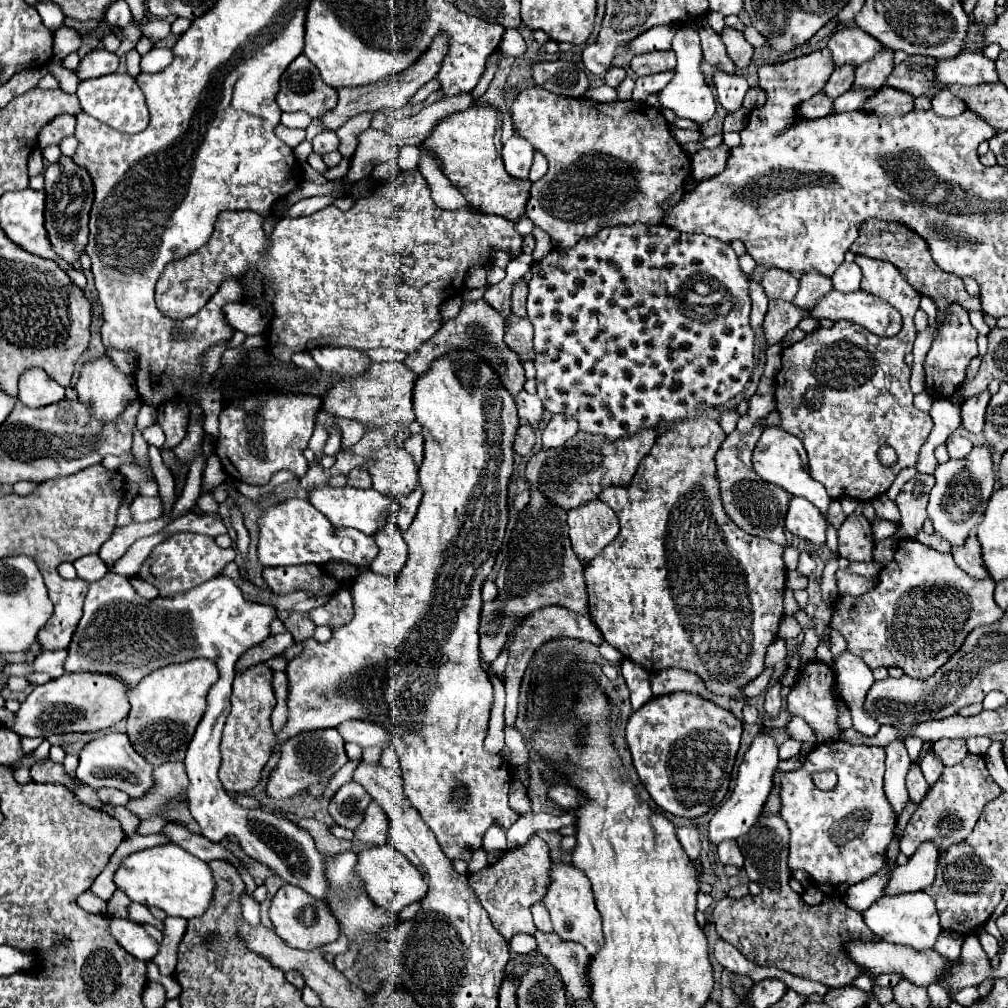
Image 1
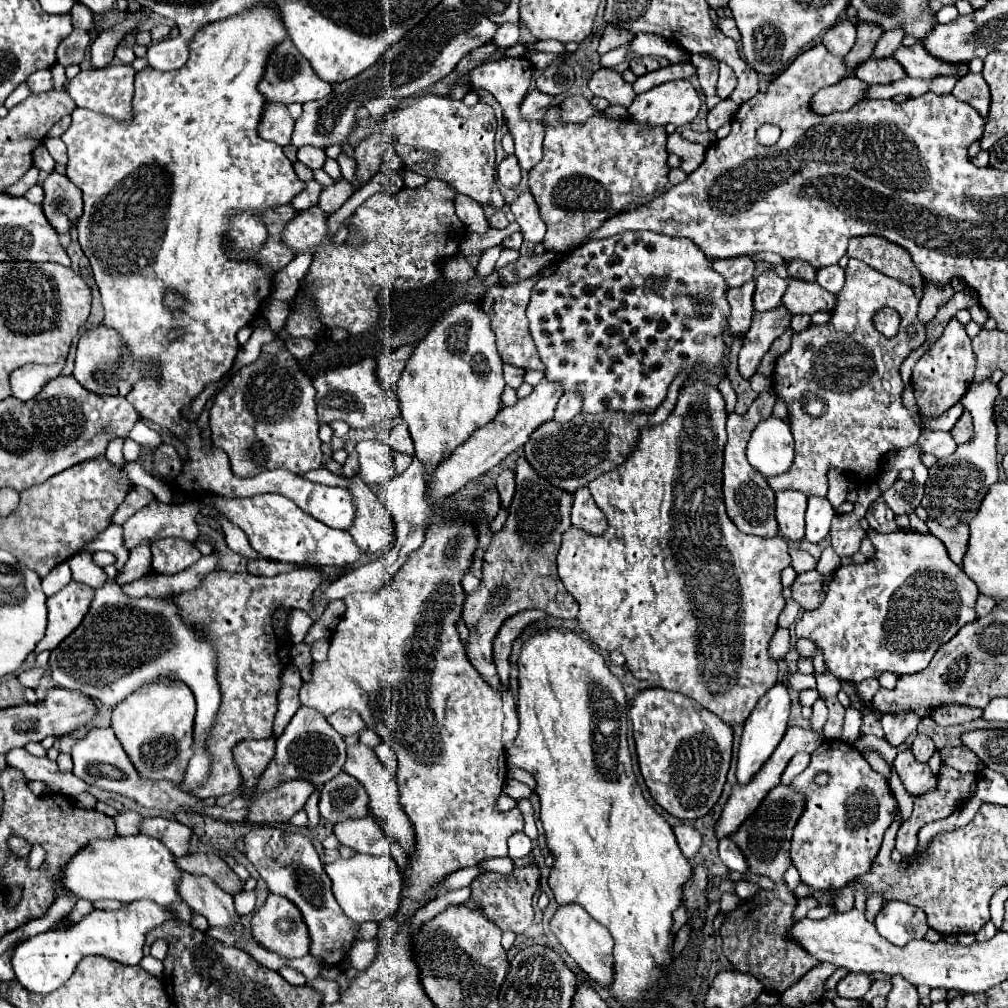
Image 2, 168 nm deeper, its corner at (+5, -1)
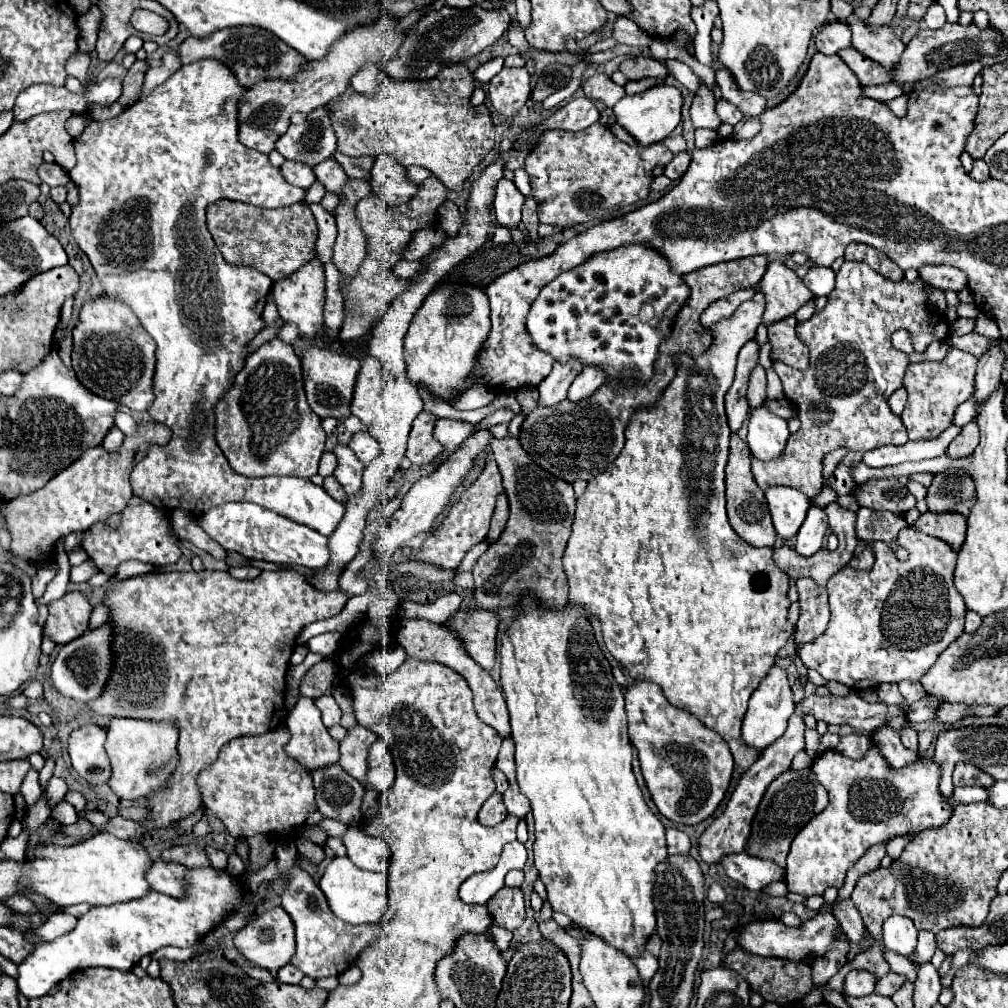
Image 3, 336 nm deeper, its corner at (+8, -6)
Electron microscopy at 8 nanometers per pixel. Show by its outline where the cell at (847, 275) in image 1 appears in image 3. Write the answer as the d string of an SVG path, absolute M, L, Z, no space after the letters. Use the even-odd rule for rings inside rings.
M812 266L806 272L806 276L804 276L804 284L810 288L812 294L816 294L816 296L828 296L834 290L836 274L832 272L832 268Z

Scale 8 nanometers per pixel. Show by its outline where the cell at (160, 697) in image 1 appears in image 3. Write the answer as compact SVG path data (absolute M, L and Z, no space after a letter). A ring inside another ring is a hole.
M112 718L106 738L106 756L110 760L110 790L124 800L144 798L164 786L170 772L178 764L178 728L166 722L142 722L132 718Z

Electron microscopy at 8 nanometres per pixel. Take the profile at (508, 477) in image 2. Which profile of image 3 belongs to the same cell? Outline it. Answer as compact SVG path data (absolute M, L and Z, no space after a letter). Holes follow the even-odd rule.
M502 494L496 502L496 510L494 510L494 516L492 516L490 532L488 532L488 538L486 538L488 544L494 544L500 538L500 534L506 526L506 520L508 520L508 498L506 498L506 494Z

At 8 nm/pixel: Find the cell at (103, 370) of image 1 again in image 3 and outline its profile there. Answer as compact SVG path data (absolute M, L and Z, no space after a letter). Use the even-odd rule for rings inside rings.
M104 294L88 300L80 310L80 320L72 332L72 368L90 392L128 406L130 410L148 410L154 392L152 378L156 368L156 342L142 328L134 312L118 300L110 300Z

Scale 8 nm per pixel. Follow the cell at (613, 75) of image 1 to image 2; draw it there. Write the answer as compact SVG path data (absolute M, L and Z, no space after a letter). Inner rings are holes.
M605 67L591 75L589 89L593 91L593 95L605 97L611 105L621 105L625 109L631 105L635 97L633 87L625 83L623 77L615 69L605 69Z

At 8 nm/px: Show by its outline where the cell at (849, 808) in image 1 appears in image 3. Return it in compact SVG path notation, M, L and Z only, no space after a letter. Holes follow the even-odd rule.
M876 746L862 760L828 750L812 762L812 772L828 790L830 804L792 840L786 884L790 892L802 896L824 894L828 886L842 888L848 868L872 844L888 842L900 834L916 836L922 830L938 830L950 820L954 810L938 790L940 766L928 756L920 756L918 762L904 766L904 770L894 770Z

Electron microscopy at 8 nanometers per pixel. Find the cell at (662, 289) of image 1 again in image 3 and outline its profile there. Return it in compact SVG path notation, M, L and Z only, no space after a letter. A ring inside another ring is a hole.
M630 244L618 250L600 252L594 258L586 260L582 266L562 272L538 294L538 298L530 308L526 324L538 348L550 352L556 362L566 362L570 356L574 356L582 362L582 366L592 364L604 368L612 382L620 374L626 380L636 374L644 382L644 378L650 378L654 374L654 360L658 356L658 346L670 332L670 324L676 318L674 314L678 314L688 296L690 288L684 284L682 276L670 270L666 258L662 258L656 250L646 248L642 244L640 246Z

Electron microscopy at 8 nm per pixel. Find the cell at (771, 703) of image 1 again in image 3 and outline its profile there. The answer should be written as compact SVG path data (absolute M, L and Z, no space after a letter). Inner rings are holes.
M772 666L748 702L748 712L742 724L744 742L752 748L764 750L768 744L772 744L776 738L784 734L786 722L792 712L794 712L794 700L792 700L792 690L788 684L786 670L782 670L780 666Z

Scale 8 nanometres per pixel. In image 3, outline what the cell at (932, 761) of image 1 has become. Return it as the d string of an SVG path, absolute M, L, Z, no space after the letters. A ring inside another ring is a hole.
M902 726L900 728L900 738L902 738L902 744L910 750L918 750L918 738L916 738L916 730L912 730L910 726Z

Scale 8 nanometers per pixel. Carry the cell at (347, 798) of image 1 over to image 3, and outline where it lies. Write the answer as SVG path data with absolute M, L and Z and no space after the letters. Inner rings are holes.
M326 766L326 770L312 772L318 810L326 818L344 822L346 826L358 826L362 820L360 804L366 788L342 770L342 766Z

